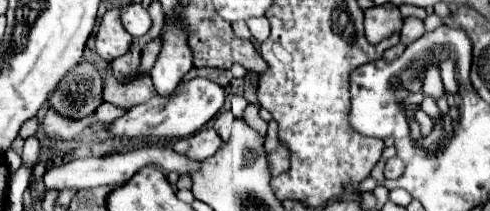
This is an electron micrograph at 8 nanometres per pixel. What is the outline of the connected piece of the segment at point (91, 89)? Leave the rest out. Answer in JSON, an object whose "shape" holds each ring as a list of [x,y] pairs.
{"shape":[[[81,61],[75,65],[49,97],[49,107],[67,119],[83,119],[101,103],[103,75],[91,61]]]}

